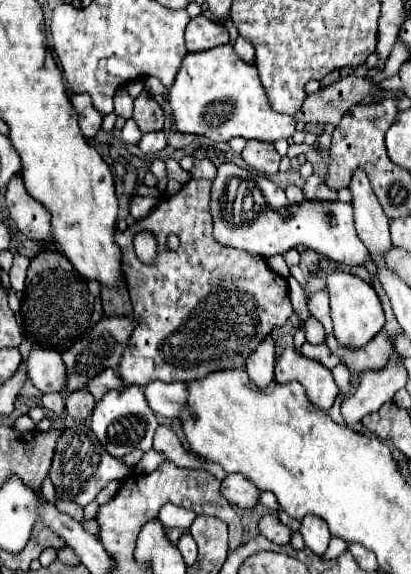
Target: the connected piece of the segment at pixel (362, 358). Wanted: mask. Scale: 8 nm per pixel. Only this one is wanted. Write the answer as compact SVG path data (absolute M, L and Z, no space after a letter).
M376 334L366 346L360 348L346 348L340 346L338 340L334 336L326 336L326 346L344 360L344 364L348 366L348 370L354 372L364 372L364 370L378 370L382 368L388 358L394 354L392 348L392 338L386 334Z

